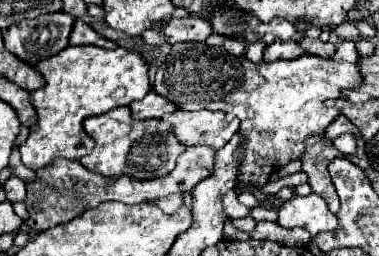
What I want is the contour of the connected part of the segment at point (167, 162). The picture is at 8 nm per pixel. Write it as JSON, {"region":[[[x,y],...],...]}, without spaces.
{"region":[[[127,106],[113,108],[101,116],[91,116],[83,122],[85,132],[95,140],[95,148],[91,154],[81,158],[81,164],[101,176],[133,176],[133,178],[157,178],[167,174],[177,156],[183,152],[183,146],[173,138],[169,124],[163,120],[149,122],[133,122]]]}

